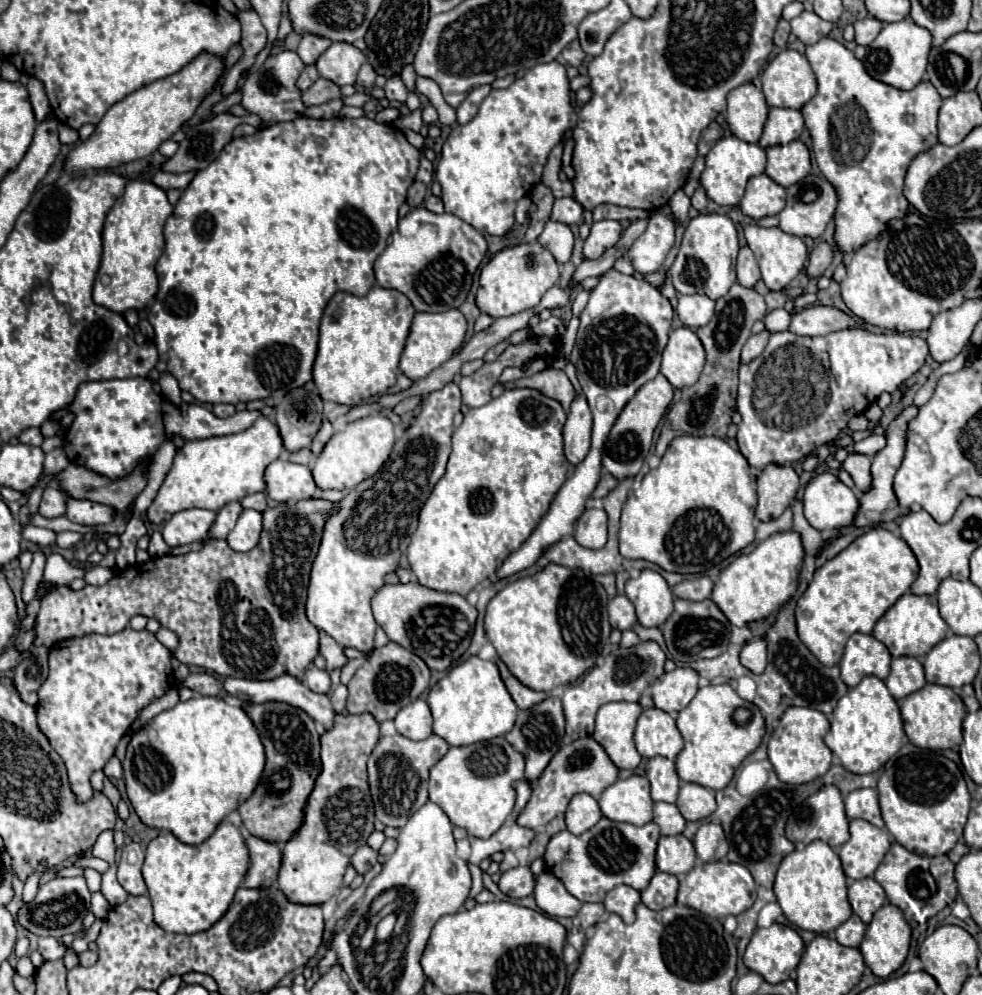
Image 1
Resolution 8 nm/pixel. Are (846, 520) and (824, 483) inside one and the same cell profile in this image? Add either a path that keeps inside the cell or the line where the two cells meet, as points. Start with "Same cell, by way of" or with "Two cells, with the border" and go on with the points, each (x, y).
Same cell, by way of (840, 519), (820, 495)

